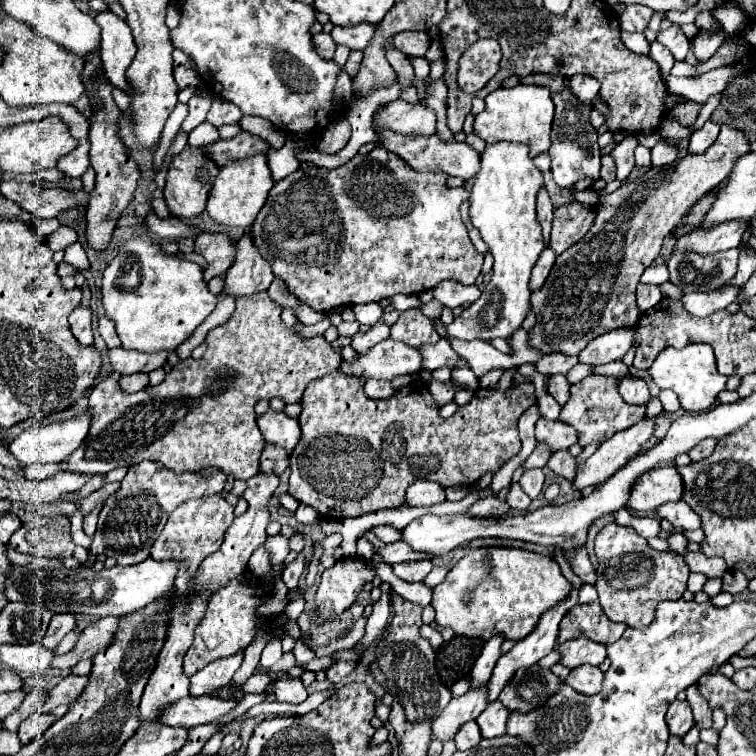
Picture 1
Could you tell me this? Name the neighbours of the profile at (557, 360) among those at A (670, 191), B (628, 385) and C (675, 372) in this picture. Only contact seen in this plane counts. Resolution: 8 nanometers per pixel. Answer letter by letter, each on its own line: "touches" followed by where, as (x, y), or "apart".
A: touches (561, 353)
B: apart
C: apart

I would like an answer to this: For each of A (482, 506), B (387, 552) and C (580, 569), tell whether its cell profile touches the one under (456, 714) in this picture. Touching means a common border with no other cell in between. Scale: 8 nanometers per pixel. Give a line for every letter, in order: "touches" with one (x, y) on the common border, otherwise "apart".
A: apart
B: apart
C: apart

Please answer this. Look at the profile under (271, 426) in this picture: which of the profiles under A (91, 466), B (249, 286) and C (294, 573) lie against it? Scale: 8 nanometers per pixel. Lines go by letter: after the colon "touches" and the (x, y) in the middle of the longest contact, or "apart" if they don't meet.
A: touches (259, 430)
B: apart
C: apart

